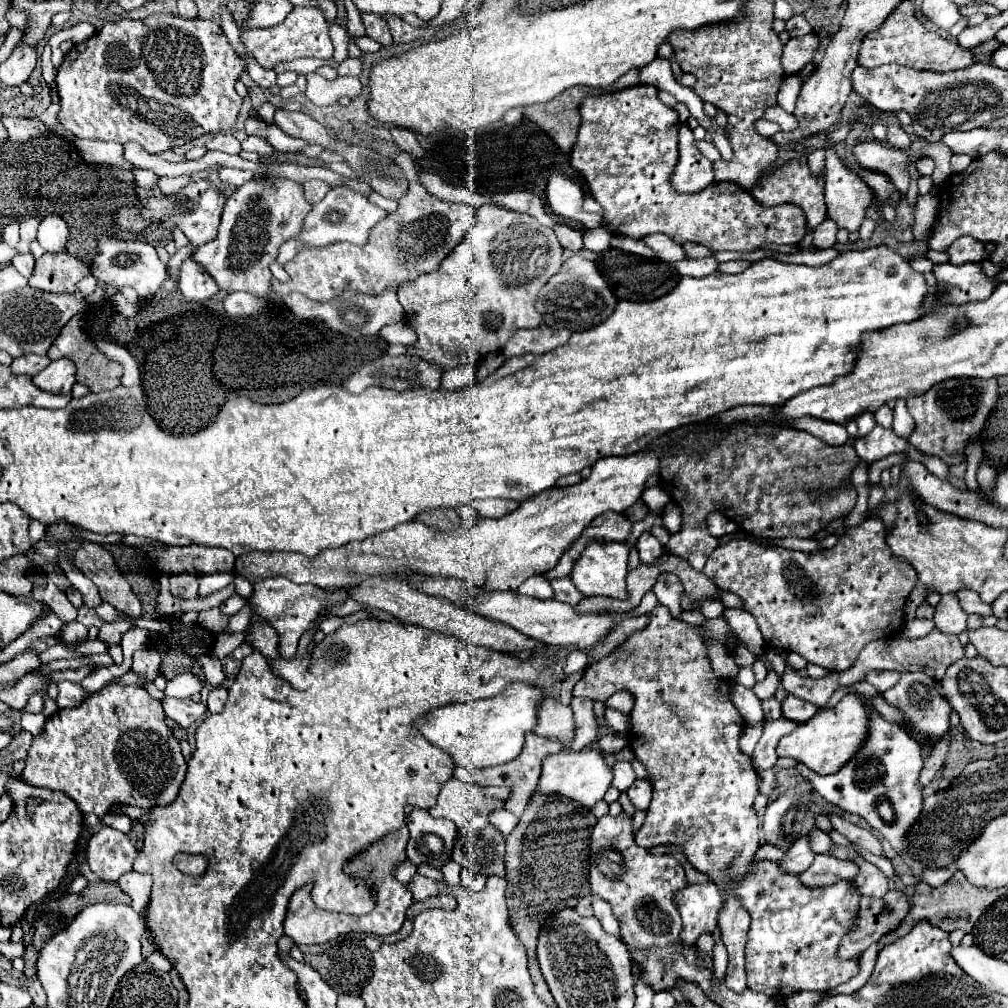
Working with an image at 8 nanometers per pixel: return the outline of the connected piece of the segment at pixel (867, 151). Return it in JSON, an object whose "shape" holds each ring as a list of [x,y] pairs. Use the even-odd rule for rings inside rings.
{"shape":[[[869,141],[869,143],[857,143],[853,147],[853,155],[855,161],[865,167],[865,169],[879,169],[883,173],[887,173],[897,191],[901,193],[901,197],[907,197],[907,189],[909,189],[909,173],[907,173],[907,163],[911,161],[911,155],[905,155],[903,151],[893,151],[891,147],[877,143],[877,141]]]}

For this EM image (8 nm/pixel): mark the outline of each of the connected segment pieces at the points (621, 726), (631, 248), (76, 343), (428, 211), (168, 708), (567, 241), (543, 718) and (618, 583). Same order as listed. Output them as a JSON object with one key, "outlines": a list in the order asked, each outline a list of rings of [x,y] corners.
{"outlines":[[[[605,709],[605,721],[607,725],[613,729],[613,731],[619,731],[619,733],[627,733],[629,731],[629,715],[623,715],[615,709]]],[[[615,235],[615,237],[611,239],[611,247],[621,249],[621,251],[627,251],[627,253],[641,255],[641,257],[653,257],[653,255],[655,255],[655,251],[651,251],[643,241],[629,239],[629,237],[619,237],[619,235]]],[[[79,315],[71,317],[71,319],[67,321],[67,325],[65,325],[65,327],[61,329],[61,333],[57,335],[53,347],[49,349],[47,357],[49,357],[49,359],[69,357],[71,361],[75,361],[75,365],[77,365],[77,381],[83,383],[83,385],[87,385],[93,393],[99,393],[99,391],[103,391],[103,389],[115,389],[115,387],[119,387],[119,383],[121,383],[121,375],[123,375],[121,363],[111,361],[109,357],[105,357],[105,355],[97,349],[97,345],[87,337],[85,329],[81,327],[81,317],[79,317]]],[[[399,153],[395,157],[395,163],[402,169],[409,182],[407,195],[399,199],[399,209],[395,213],[389,213],[381,223],[377,223],[371,229],[369,241],[363,247],[357,247],[351,243],[331,243],[327,247],[299,247],[295,259],[291,259],[289,265],[285,265],[285,271],[291,275],[291,283],[287,285],[287,291],[299,291],[313,301],[329,301],[341,295],[345,289],[353,289],[353,291],[367,293],[367,295],[377,295],[387,287],[399,287],[401,283],[419,277],[421,273],[435,271],[439,263],[451,253],[451,249],[463,239],[463,235],[475,223],[475,209],[463,203],[451,203],[451,201],[443,201],[443,199],[429,195],[419,185],[415,164],[409,153]]],[[[163,697],[161,699],[163,711],[169,719],[179,723],[181,727],[189,727],[191,723],[199,721],[205,715],[205,705],[202,702],[191,701],[190,698]]],[[[555,225],[553,231],[555,231],[563,249],[571,249],[571,251],[583,249],[583,235],[577,229],[571,229],[567,225]]],[[[543,697],[541,709],[539,709],[539,721],[537,721],[537,735],[549,737],[549,739],[559,739],[563,743],[565,749],[571,747],[571,739],[573,739],[573,713],[571,707],[561,705],[559,699],[553,697]]],[[[593,539],[587,543],[587,547],[581,551],[579,559],[573,563],[573,571],[569,577],[585,597],[625,599],[627,597],[625,575],[629,571],[627,555],[629,555],[629,547],[625,543],[601,543],[597,539]]]]}

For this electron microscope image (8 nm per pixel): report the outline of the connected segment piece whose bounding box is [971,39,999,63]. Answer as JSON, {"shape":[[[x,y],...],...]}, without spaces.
{"shape":[[[989,39],[989,41],[985,41],[985,43],[977,45],[977,47],[973,47],[971,53],[973,53],[973,57],[975,57],[977,63],[989,63],[991,51],[995,51],[995,47],[999,47],[999,43],[997,43],[995,39]]]}

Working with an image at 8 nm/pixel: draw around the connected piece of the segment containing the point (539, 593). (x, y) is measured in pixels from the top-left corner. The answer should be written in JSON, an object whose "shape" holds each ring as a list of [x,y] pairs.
{"shape":[[[531,575],[531,579],[523,581],[523,585],[519,585],[517,593],[531,595],[537,599],[551,599],[553,597],[553,589],[551,589],[549,581],[545,579],[545,575]]]}

